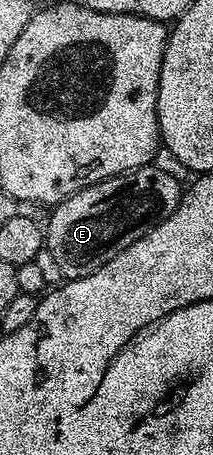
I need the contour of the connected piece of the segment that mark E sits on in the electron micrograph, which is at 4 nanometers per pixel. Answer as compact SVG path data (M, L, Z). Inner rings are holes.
M155 164L143 165L141 169L132 169L118 177L107 177L105 181L94 183L74 195L70 195L51 210L46 220L46 253L52 256L54 264L60 268L64 279L91 277L114 255L126 251L130 243L134 243L143 233L156 226L156 222L165 221L176 210L182 196L182 184L172 173L164 169L155 169Z

